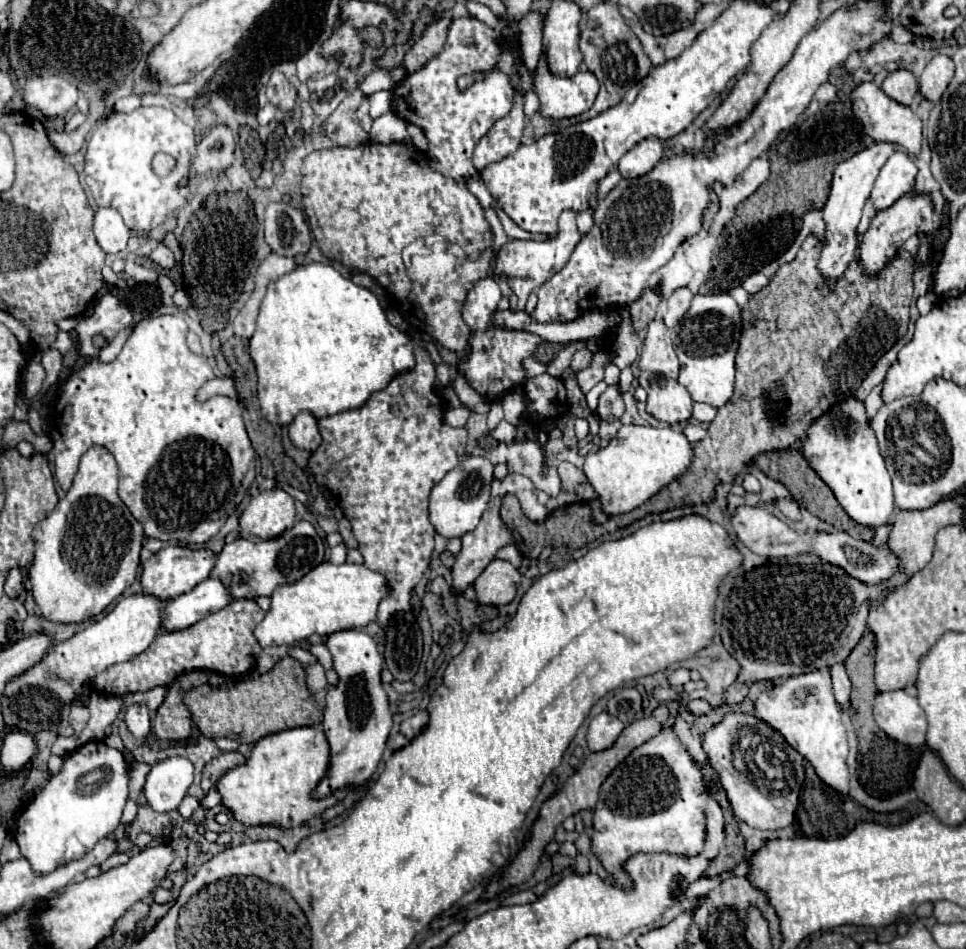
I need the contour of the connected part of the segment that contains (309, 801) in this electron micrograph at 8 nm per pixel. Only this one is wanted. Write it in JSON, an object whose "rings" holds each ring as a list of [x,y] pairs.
{"rings":[[[305,726],[283,730],[261,738],[243,766],[227,772],[217,790],[223,796],[223,804],[233,812],[235,820],[247,826],[277,826],[277,828],[295,828],[321,814],[325,808],[341,802],[355,786],[339,788],[327,796],[327,804],[319,804],[313,798],[313,790],[325,778],[329,770],[329,742],[321,728]]]}

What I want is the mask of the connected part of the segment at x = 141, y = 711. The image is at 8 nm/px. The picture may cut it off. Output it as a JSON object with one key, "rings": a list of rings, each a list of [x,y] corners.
{"rings":[[[133,704],[133,706],[129,706],[129,710],[125,714],[125,724],[127,724],[129,732],[137,740],[145,740],[151,734],[149,708],[145,704]]]}

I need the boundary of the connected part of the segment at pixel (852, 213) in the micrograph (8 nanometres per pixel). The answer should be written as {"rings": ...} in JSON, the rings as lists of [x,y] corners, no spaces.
{"rings":[[[875,142],[873,146],[853,154],[849,160],[843,160],[833,174],[833,186],[829,192],[829,200],[823,206],[823,216],[827,222],[827,236],[825,236],[825,248],[819,258],[819,270],[829,278],[839,278],[851,260],[857,258],[857,224],[861,220],[861,210],[865,200],[871,194],[873,182],[889,158],[889,154],[895,152],[895,146],[891,142]]]}

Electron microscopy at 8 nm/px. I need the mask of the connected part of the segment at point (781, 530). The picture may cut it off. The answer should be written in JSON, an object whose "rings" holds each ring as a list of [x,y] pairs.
{"rings":[[[737,506],[735,514],[731,516],[731,526],[737,534],[737,538],[755,554],[767,556],[767,558],[789,558],[799,554],[815,554],[821,560],[843,568],[853,576],[855,580],[861,580],[863,584],[875,586],[885,580],[889,580],[899,570],[899,558],[889,550],[887,544],[875,546],[873,542],[863,542],[851,538],[847,532],[821,532],[821,530],[807,530],[807,532],[795,532],[791,526],[787,526],[785,520],[777,518],[773,512],[769,512],[763,506]]]}

